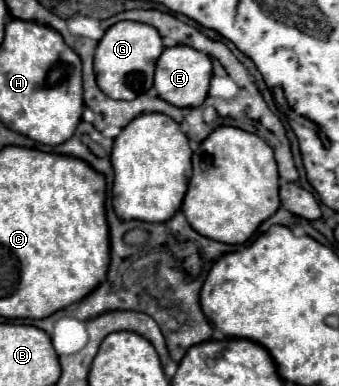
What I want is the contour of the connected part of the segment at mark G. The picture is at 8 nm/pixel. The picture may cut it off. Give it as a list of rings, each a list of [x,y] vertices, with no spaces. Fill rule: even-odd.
[[[117,22],[113,24],[105,36],[99,40],[99,46],[95,50],[95,76],[97,76],[97,86],[113,100],[133,100],[141,94],[145,94],[153,86],[153,72],[157,58],[163,52],[161,36],[153,26],[141,26],[141,22]]]

